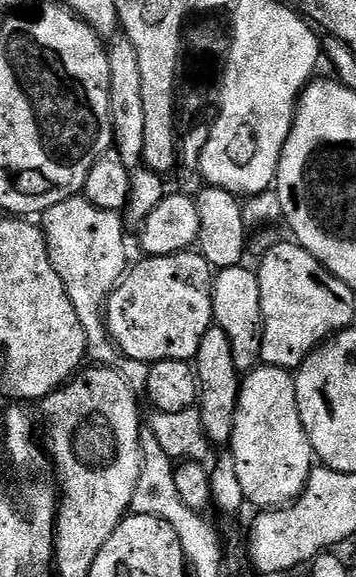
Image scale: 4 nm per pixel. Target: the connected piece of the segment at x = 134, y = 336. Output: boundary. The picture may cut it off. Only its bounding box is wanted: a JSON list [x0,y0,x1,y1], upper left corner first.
[105,252,214,364]

